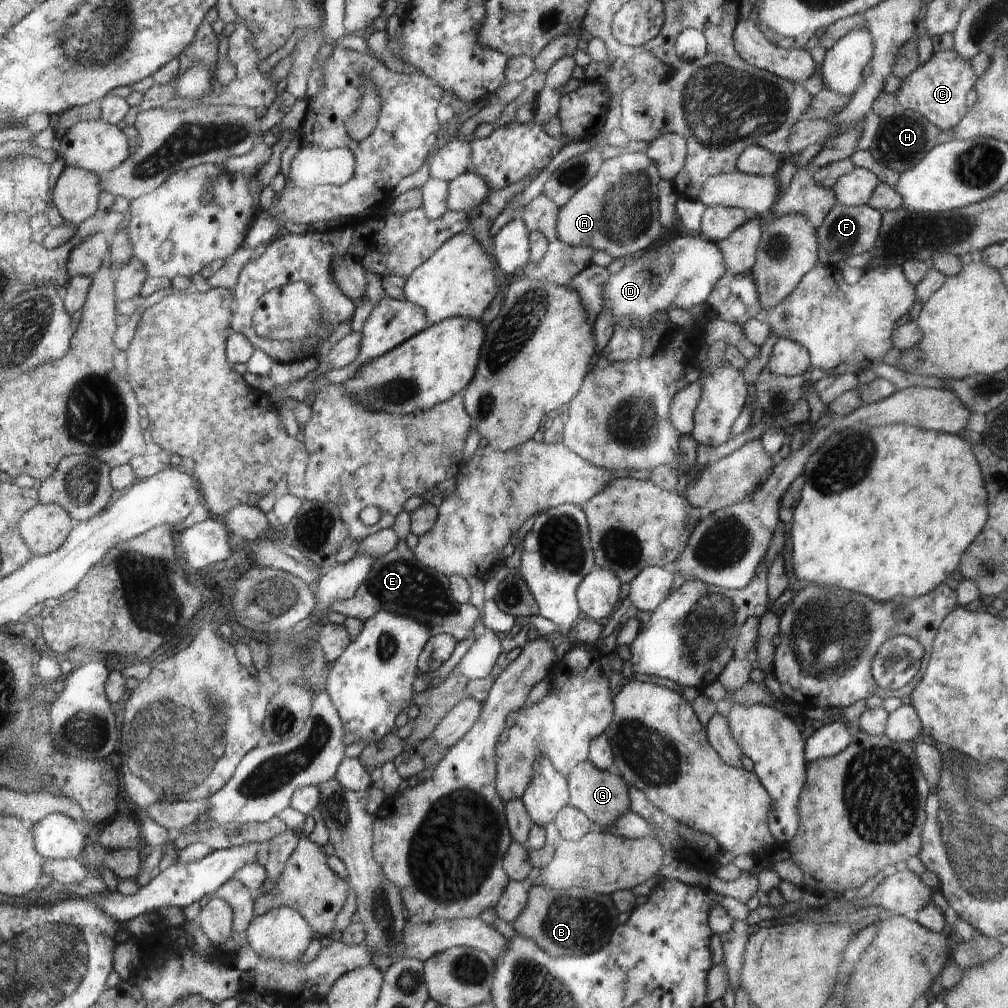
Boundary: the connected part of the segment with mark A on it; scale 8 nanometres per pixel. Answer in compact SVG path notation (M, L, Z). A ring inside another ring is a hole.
M636 152L622 154L610 160L603 160L600 170L590 178L564 206L559 208L556 232L566 246L588 246L595 252L606 252L612 259L626 258L626 254L636 254L648 250L662 234L662 224L658 216L658 176L655 162L647 154Z

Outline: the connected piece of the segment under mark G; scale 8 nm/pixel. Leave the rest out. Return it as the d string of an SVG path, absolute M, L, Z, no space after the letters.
M588 759L580 763L567 777L567 783L570 785L570 805L580 810L590 820L592 825L607 831L612 828L612 824L617 824L620 816L628 812L630 798L628 798L628 788L622 782L620 776L610 774L607 770L600 770Z

